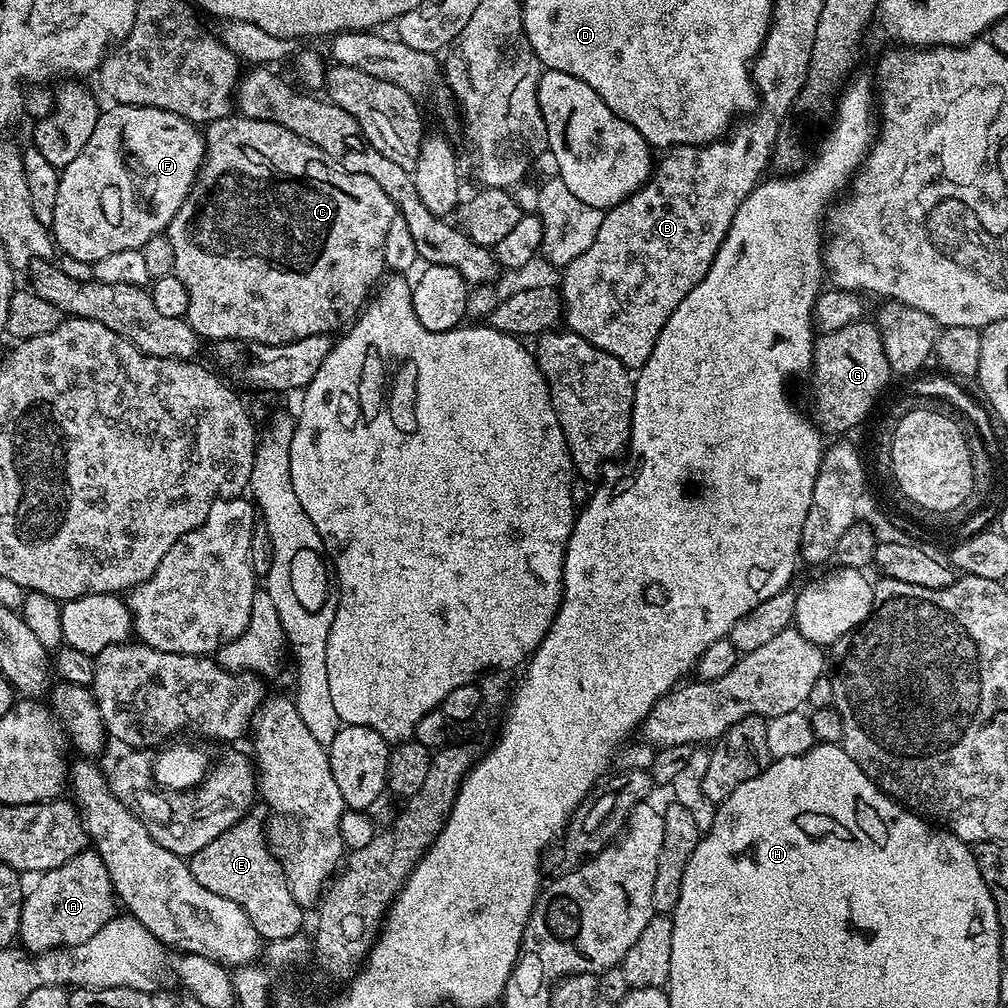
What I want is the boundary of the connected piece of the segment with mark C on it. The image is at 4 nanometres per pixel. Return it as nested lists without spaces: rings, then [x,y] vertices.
[[[233,114],[212,121],[203,129],[202,135],[204,163],[200,175],[188,201],[180,207],[178,214],[169,222],[166,229],[170,246],[174,246],[176,267],[174,274],[180,279],[182,286],[186,286],[186,294],[190,294],[186,319],[196,335],[208,342],[249,340],[259,344],[289,344],[311,336],[336,334],[345,326],[351,325],[367,305],[386,272],[384,267],[386,230],[398,214],[396,204],[390,202],[386,190],[382,190],[382,186],[378,186],[378,182],[374,182],[374,178],[366,174],[344,171],[343,168],[333,164],[321,148],[298,138],[298,134],[286,130],[286,126],[278,126],[278,122],[262,122]]]

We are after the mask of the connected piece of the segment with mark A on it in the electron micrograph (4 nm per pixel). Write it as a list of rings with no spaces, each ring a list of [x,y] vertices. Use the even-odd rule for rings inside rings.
[[[95,850],[78,853],[70,862],[43,873],[37,880],[40,881],[25,895],[18,937],[29,953],[86,942],[117,915],[118,897],[112,888],[112,876]]]

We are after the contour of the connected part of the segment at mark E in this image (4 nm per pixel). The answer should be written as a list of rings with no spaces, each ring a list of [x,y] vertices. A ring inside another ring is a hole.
[[[263,802],[253,803],[248,812],[230,830],[218,834],[214,842],[206,842],[202,850],[198,850],[190,857],[190,867],[194,878],[198,878],[198,883],[206,886],[206,890],[214,890],[214,894],[222,894],[222,898],[230,898],[230,902],[238,902],[242,910],[254,922],[254,930],[258,930],[261,941],[267,942],[278,938],[290,938],[298,934],[305,927],[305,909],[296,904],[291,891],[288,888],[285,876],[285,865],[272,857],[272,852],[268,849],[268,840],[264,837],[264,819],[270,816],[270,809]]]

